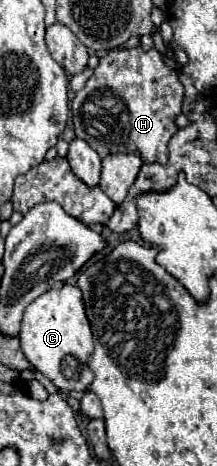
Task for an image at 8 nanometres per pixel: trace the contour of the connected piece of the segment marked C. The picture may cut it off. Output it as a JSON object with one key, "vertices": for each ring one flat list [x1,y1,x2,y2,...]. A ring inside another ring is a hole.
{"vertices":[[65,283,61,289,49,289,47,293,39,295,25,309,19,341,27,361,47,379,51,379,63,393,85,391,93,381,93,371,87,365,87,359,93,353,93,335,83,309,79,287],[63,361,65,361,65,375,63,375]]}

